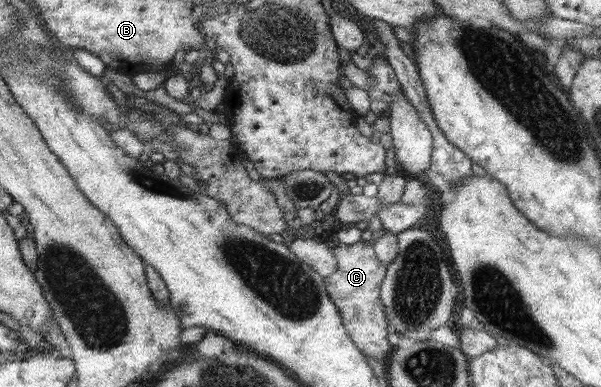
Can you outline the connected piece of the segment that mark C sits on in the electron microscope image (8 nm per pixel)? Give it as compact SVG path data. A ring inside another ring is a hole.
M357 241L351 245L339 243L331 249L336 260L335 273L325 277L325 287L328 288L329 299L335 304L343 319L344 330L349 339L367 356L381 363L389 352L387 334L388 320L384 315L384 306L379 304L379 282L383 281L386 266L376 258L372 243Z

